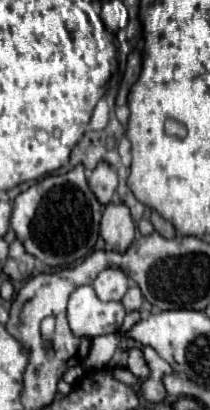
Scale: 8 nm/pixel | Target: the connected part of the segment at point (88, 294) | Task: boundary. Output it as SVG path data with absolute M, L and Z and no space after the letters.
M80 286L68 302L68 324L74 336L102 336L116 332L124 322L124 306L120 302L102 302L94 296L92 286Z

